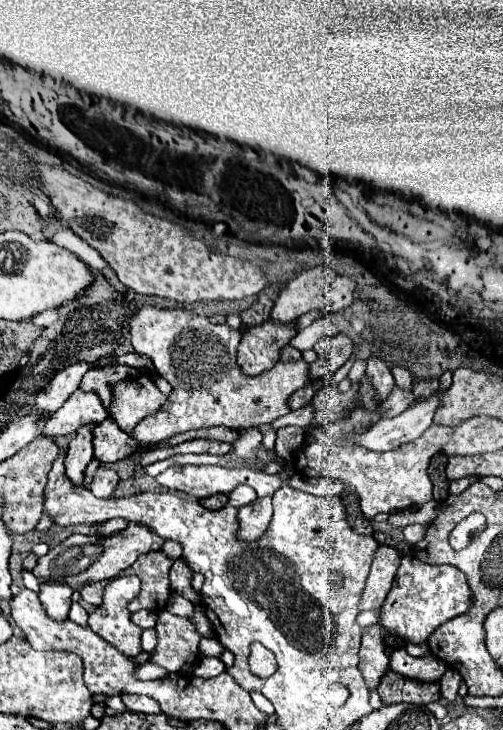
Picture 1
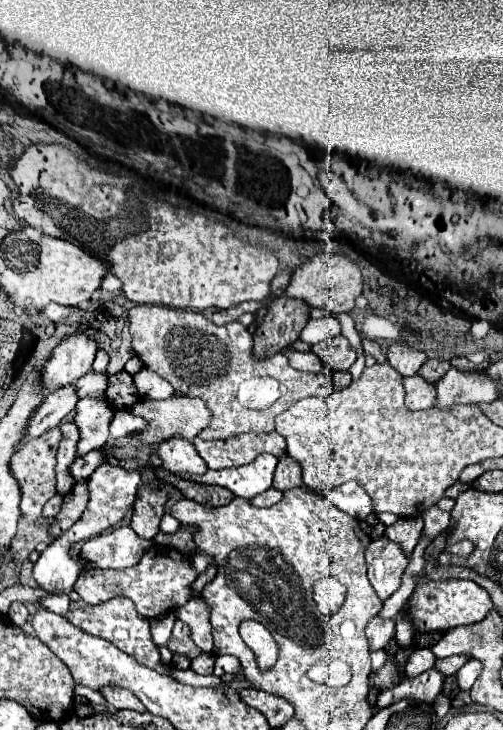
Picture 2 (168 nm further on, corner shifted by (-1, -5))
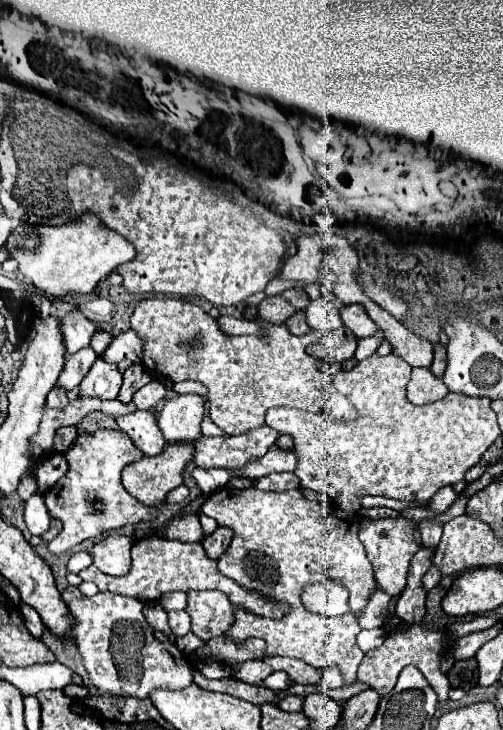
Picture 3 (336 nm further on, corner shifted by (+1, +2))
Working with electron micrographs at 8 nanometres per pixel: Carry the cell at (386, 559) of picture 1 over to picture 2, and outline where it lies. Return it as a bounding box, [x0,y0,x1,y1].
[365,538,407,600]

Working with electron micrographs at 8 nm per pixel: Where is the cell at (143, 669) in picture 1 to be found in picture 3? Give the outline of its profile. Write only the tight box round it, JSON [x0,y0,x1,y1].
[263,671,291,689]

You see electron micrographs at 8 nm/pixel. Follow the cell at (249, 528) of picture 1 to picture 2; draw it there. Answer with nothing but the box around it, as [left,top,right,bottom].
[251,488,283,506]

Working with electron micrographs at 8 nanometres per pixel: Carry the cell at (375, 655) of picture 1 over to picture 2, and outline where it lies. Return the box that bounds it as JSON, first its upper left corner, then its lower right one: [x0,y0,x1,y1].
[367,616,395,650]

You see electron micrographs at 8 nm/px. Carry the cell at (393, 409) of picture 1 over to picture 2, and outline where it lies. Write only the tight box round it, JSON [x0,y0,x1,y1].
[405,376,437,410]

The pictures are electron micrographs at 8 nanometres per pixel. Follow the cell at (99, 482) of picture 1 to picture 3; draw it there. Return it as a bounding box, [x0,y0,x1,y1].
[45,431,157,555]

